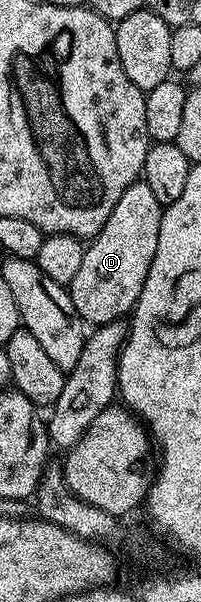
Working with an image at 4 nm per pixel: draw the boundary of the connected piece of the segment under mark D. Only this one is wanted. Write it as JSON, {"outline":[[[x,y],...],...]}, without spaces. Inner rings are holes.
{"outline":[[[144,180],[133,182],[124,196],[116,200],[116,208],[112,208],[112,216],[108,216],[104,228],[89,239],[84,260],[68,287],[72,304],[76,304],[76,312],[80,312],[83,322],[97,328],[125,319],[133,311],[144,288],[152,256],[156,256],[163,209]]]}

